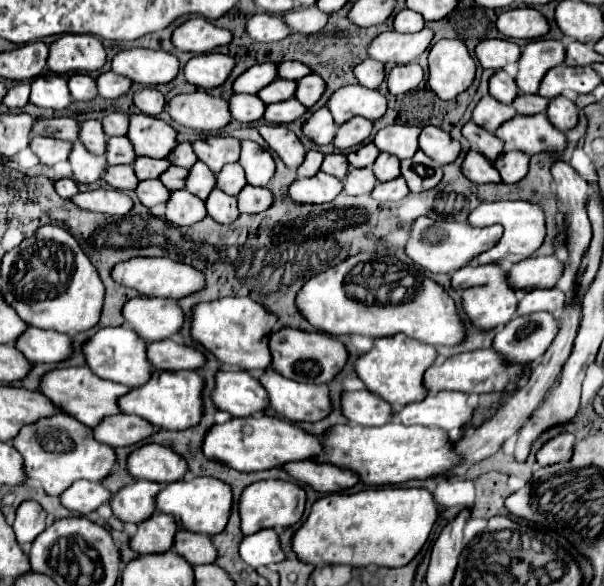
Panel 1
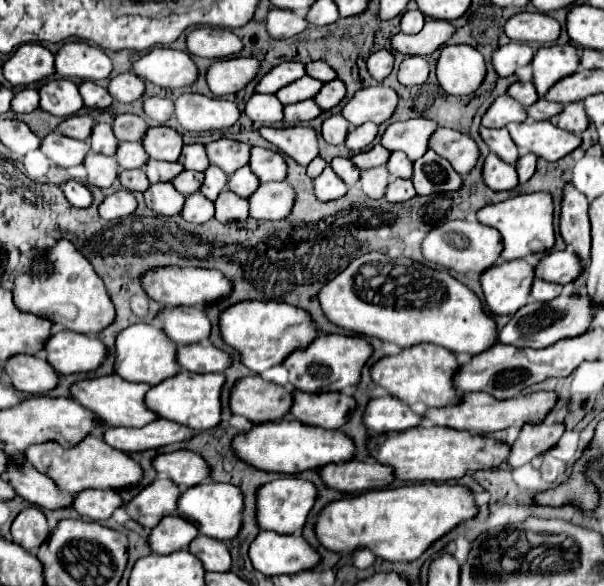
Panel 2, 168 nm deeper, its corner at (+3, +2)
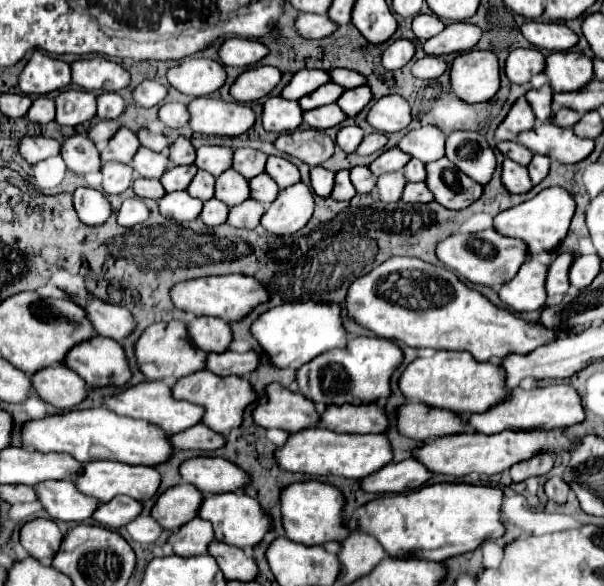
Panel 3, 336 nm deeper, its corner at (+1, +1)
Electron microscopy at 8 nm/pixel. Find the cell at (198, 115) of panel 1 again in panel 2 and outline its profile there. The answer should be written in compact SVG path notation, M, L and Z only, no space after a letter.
M181 94L175 100L175 114L179 124L189 132L213 132L231 128L241 116L235 102L201 94Z

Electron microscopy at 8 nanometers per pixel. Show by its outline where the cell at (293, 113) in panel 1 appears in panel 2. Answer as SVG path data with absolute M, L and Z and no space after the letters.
M305 100L303 104L291 104L285 106L285 124L299 124L299 122L309 122L317 116L321 116L323 110L315 104L315 100Z

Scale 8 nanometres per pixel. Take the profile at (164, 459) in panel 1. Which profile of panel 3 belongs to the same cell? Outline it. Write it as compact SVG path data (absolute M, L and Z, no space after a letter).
M193 457L181 463L179 475L195 485L203 495L237 491L247 483L247 475L231 461L221 457Z

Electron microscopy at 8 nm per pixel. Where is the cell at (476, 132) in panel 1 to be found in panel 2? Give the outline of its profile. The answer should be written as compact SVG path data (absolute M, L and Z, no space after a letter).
M481 128L481 136L487 142L487 146L491 148L491 152L495 152L497 156L501 156L501 160L515 164L519 158L519 150L515 146L515 142L511 140L509 132L503 130L489 130L489 128Z

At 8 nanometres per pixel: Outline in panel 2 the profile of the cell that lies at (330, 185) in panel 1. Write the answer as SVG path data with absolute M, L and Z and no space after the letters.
M327 166L323 174L313 180L313 184L315 184L315 196L323 202L337 200L347 194L347 184L333 172L331 166Z

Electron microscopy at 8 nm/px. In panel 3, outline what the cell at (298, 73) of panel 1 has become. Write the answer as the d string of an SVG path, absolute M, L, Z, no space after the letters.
M329 69L329 77L331 77L333 83L337 83L337 85L341 85L345 89L365 85L365 77L355 73L355 71L349 71L349 69Z

